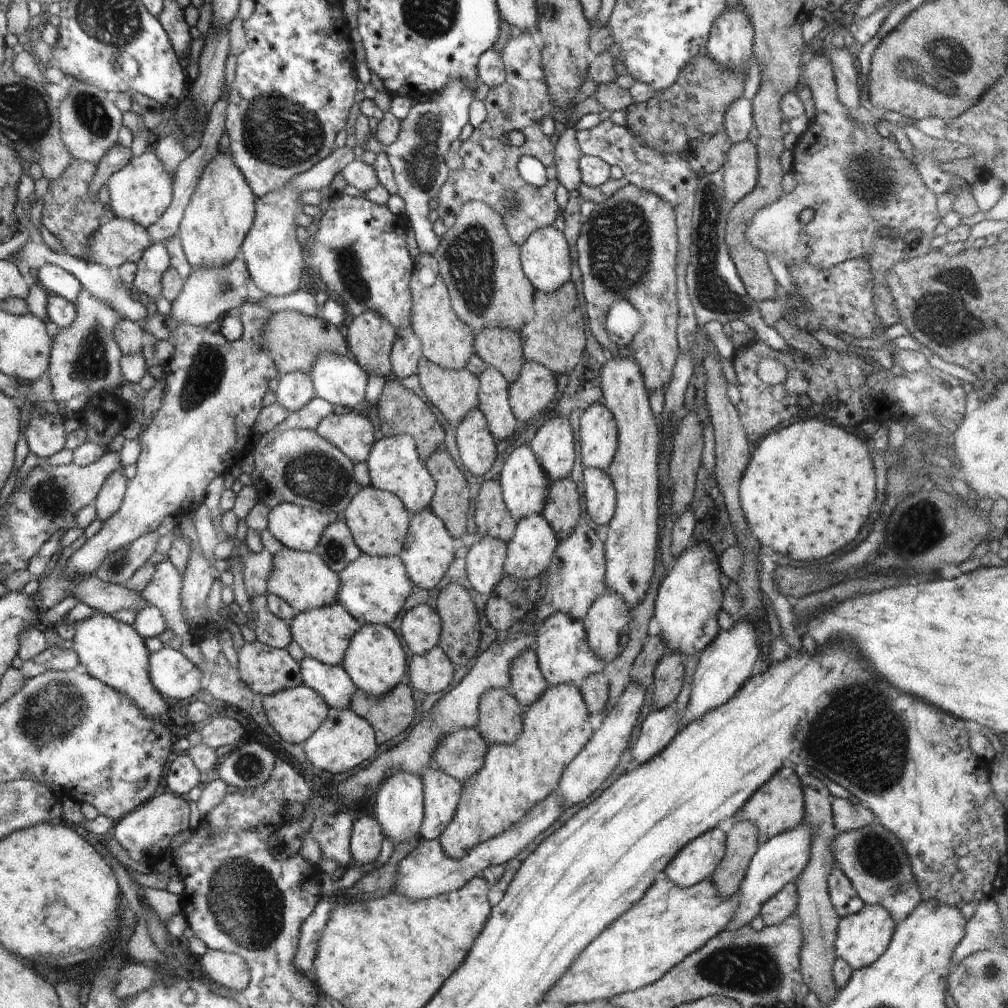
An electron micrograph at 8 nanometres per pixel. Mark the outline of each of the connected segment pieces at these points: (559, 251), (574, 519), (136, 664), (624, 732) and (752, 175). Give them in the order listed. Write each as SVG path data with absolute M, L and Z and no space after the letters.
M552 226L540 228L540 230L532 232L528 236L528 240L519 248L522 270L536 291L552 294L571 281L572 260L570 248L563 232Z
M570 477L550 481L548 498L541 515L548 521L558 541L574 532L580 517L578 486Z
M96 611L92 616L76 622L74 630L73 649L78 654L80 668L135 701L136 708L150 720L160 721L160 716L168 712L170 704L148 676L148 650L136 629L107 613Z
M631 682L626 690L618 698L616 706L610 707L603 717L602 724L598 730L594 731L588 744L582 748L582 752L564 768L560 784L555 792L558 792L560 800L564 802L566 808L574 806L578 802L586 800L590 794L594 794L604 780L614 772L618 766L620 754L628 747L628 741L636 725L640 708L644 703L645 687L643 684Z
M751 140L733 143L723 164L724 198L734 205L758 182L757 144Z

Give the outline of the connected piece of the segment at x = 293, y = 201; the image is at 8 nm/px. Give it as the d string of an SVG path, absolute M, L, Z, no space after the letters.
M293 179L280 190L256 198L254 224L241 246L240 256L246 261L250 278L266 296L288 296L296 292L306 270L297 237L300 227L297 216L304 213L305 204L301 201L302 192L292 182Z

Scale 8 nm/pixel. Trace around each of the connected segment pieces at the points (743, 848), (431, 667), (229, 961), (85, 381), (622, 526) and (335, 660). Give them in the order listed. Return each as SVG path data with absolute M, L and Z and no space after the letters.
M736 819L726 835L726 854L711 874L720 896L728 898L740 890L746 868L758 850L758 828L748 820Z
M439 646L422 656L413 655L407 669L412 686L427 694L445 690L454 678L453 664Z
M208 949L201 957L201 965L207 981L216 982L228 990L242 992L250 982L250 968L238 954Z
M83 288L79 298L76 299L75 307L77 316L74 324L70 324L70 328L58 331L53 336L54 346L52 346L49 375L52 396L61 406L84 392L106 390L114 393L114 390L122 385L123 380L120 368L123 354L114 338L116 324L122 322L122 316L116 312L114 306L108 306L106 302L98 300L98 296L92 296L86 288Z
M609 356L600 370L600 390L618 430L618 448L605 470L616 492L616 510L608 523L608 539L605 542L605 582L607 589L620 596L620 600L628 605L628 610L632 610L644 600L656 570L658 526L661 523L658 504L659 421L650 409L650 393L646 390L637 359Z
M330 604L324 608L313 608L298 613L289 625L293 641L304 650L305 654L322 664L340 665L348 650L352 636L362 628L359 620L354 620L340 604Z

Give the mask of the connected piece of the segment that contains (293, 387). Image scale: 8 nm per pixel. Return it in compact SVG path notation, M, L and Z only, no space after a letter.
M300 371L281 375L276 396L278 402L288 410L288 414L294 414L315 397L312 380L309 375Z

